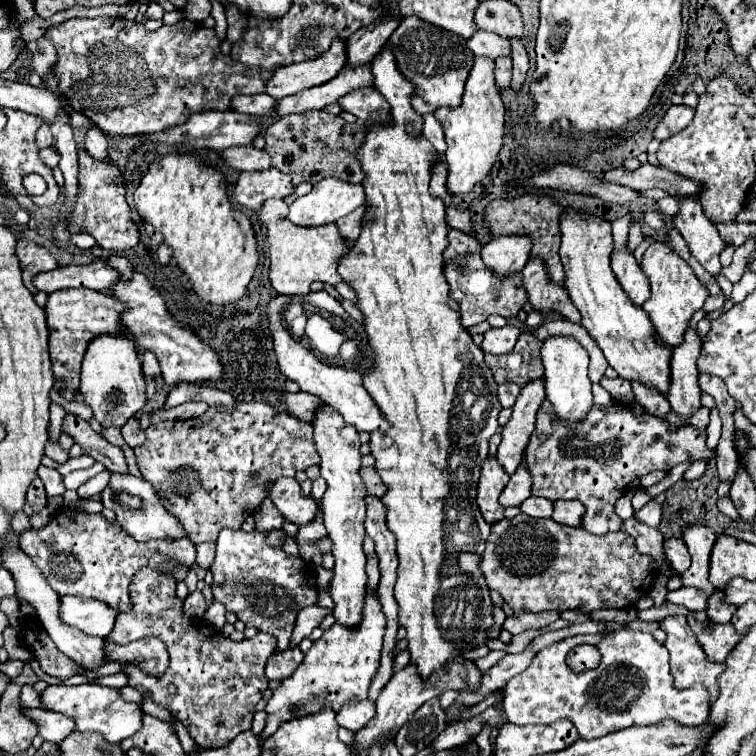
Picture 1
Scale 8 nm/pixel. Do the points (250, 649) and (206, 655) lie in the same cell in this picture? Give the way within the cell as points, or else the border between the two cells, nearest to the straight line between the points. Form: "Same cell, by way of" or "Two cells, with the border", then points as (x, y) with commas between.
Same cell, by way of (206, 648)

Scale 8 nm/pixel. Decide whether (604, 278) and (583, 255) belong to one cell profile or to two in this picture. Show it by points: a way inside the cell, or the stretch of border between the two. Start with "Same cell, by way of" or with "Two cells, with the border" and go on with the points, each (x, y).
Same cell, by way of (594, 265)

